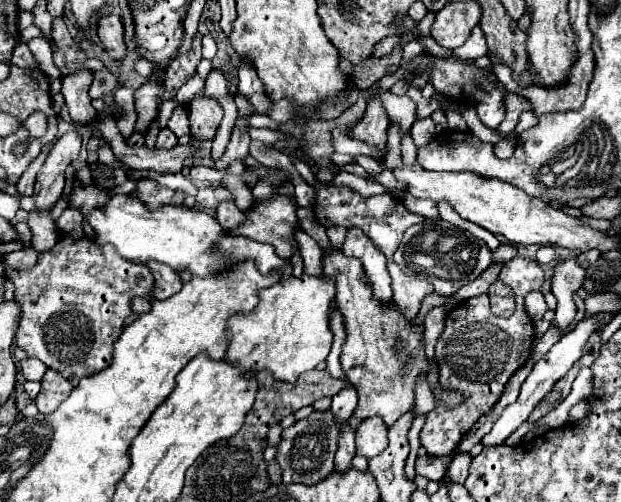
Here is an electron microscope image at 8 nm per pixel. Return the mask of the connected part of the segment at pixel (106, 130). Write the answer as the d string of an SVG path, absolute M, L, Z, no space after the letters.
M106 117L98 125L102 137L110 143L114 155L126 163L130 169L140 171L156 171L164 175L180 173L182 163L186 157L194 157L200 149L196 149L196 141L190 141L188 145L176 145L174 149L150 149L150 147L130 147L126 141L122 141L122 135L114 123L112 117Z

